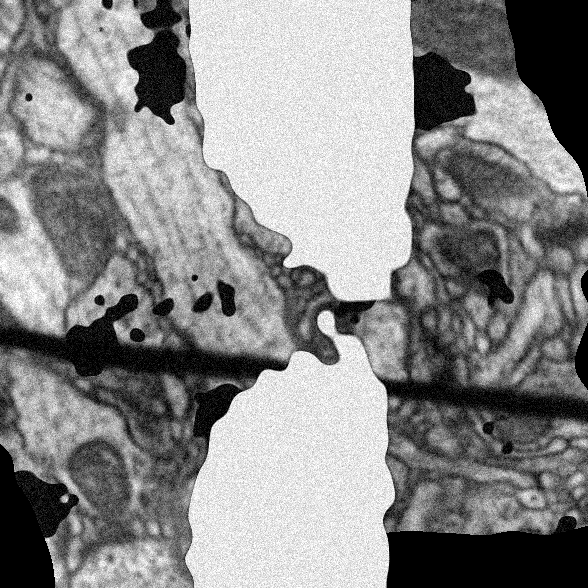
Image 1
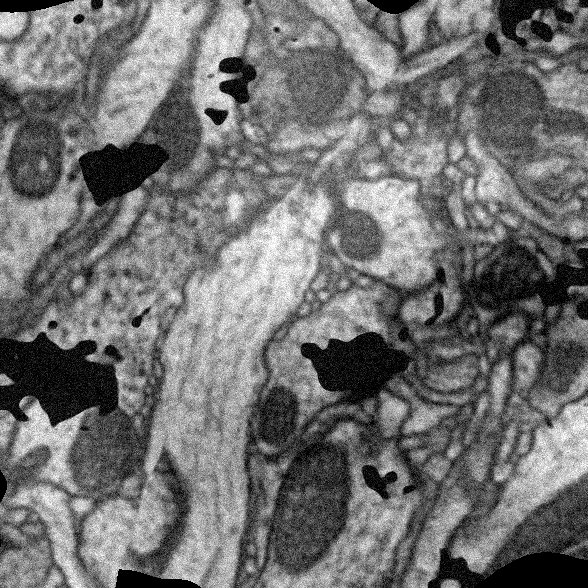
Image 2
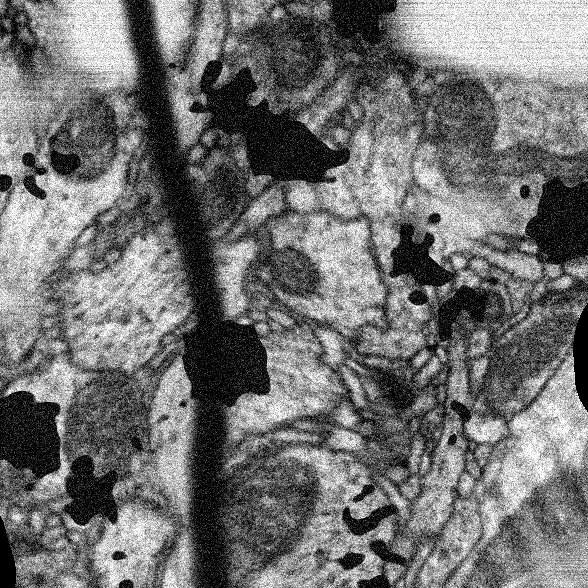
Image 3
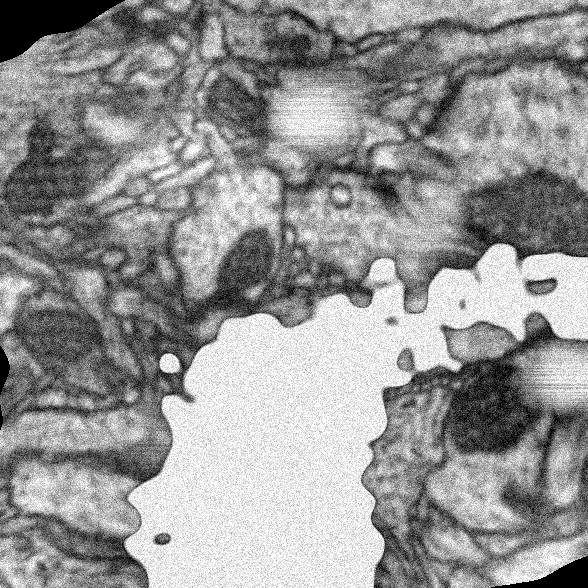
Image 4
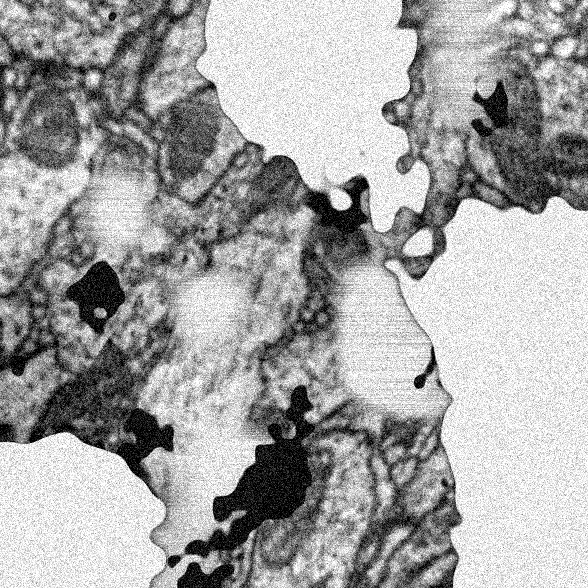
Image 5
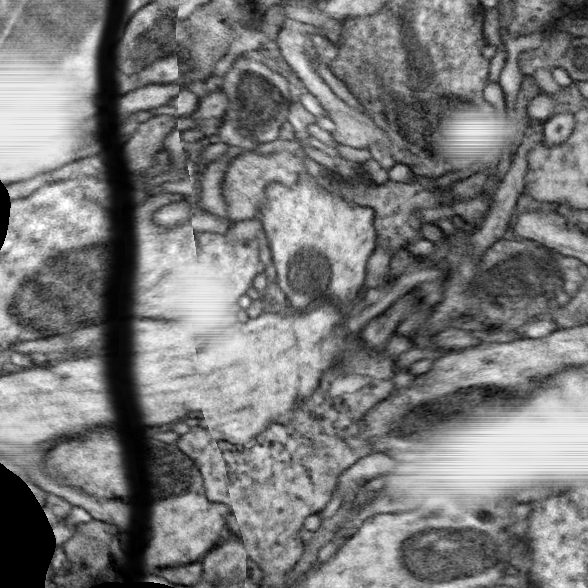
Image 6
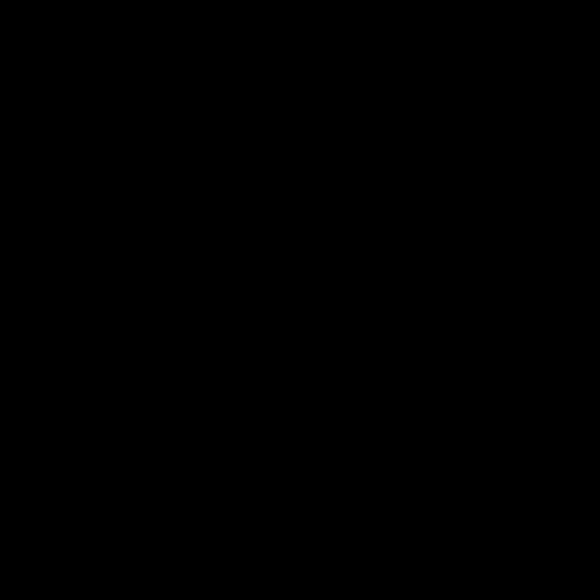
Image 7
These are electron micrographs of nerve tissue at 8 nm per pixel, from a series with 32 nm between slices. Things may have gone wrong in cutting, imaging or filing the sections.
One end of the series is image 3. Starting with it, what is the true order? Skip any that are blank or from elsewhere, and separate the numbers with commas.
3, 5, 1, 6, 2, 4

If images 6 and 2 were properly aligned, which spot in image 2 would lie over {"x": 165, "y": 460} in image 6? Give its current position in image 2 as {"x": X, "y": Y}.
{"x": 115, "y": 428}

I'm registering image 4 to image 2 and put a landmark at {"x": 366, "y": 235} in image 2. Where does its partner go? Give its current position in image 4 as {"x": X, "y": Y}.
{"x": 246, "y": 257}

